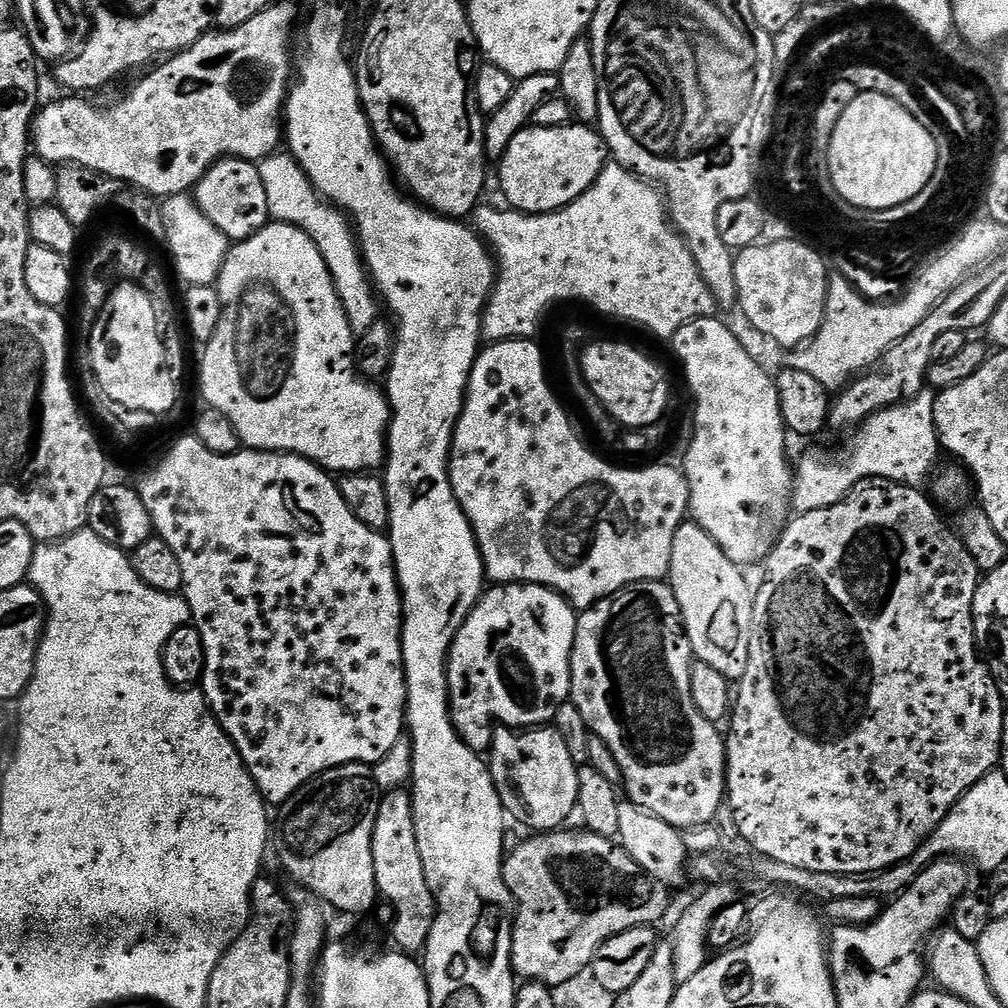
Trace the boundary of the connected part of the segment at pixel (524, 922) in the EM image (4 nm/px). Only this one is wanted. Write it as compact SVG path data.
M553 830L543 834L529 835L529 840L524 840L516 849L507 853L504 861L504 881L506 886L512 892L514 901L514 919L512 921L512 971L521 981L535 982L537 984L546 984L555 986L562 982L570 982L578 974L589 971L594 954L602 942L614 938L614 934L622 934L631 928L642 928L655 925L655 920L660 920L664 916L664 911L668 908L669 889L662 883L655 880L649 872L643 872L630 858L626 849L620 847L616 840L607 840L598 834L587 830L580 832L568 832L569 830Z

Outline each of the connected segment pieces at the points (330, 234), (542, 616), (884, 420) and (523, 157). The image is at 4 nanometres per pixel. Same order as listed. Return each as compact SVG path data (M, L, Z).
M280 150L264 157L259 161L258 167L262 174L262 186L266 186L269 217L273 221L302 230L313 240L330 270L336 293L342 302L353 333L363 334L366 330L370 330L370 326L378 320L376 316L378 296L364 267L358 241L345 213L329 204L317 192L300 164L287 151Z
M502 584L492 586L480 597L480 601L472 608L472 613L466 617L463 626L458 630L454 638L452 648L448 652L448 706L452 714L452 725L460 735L460 739L466 742L475 752L484 754L492 747L492 734L494 723L513 730L527 730L548 726L556 719L556 711L563 704L569 703L572 694L572 647L576 637L576 621L578 619L577 609L573 608L567 600L551 588L543 588L540 584Z
M925 390L903 404L875 412L855 429L856 437L840 453L823 452L820 448L806 453L794 468L792 512L810 514L810 510L826 510L846 499L863 480L893 480L911 488L927 485L937 467L936 459L942 456L934 422L936 398L935 391Z
M569 122L560 128L523 128L506 146L503 156L499 157L500 192L508 199L507 207L517 212L539 214L541 212L557 212L574 202L592 183L599 178L600 171L606 163L606 145L603 136L595 127L584 122Z

